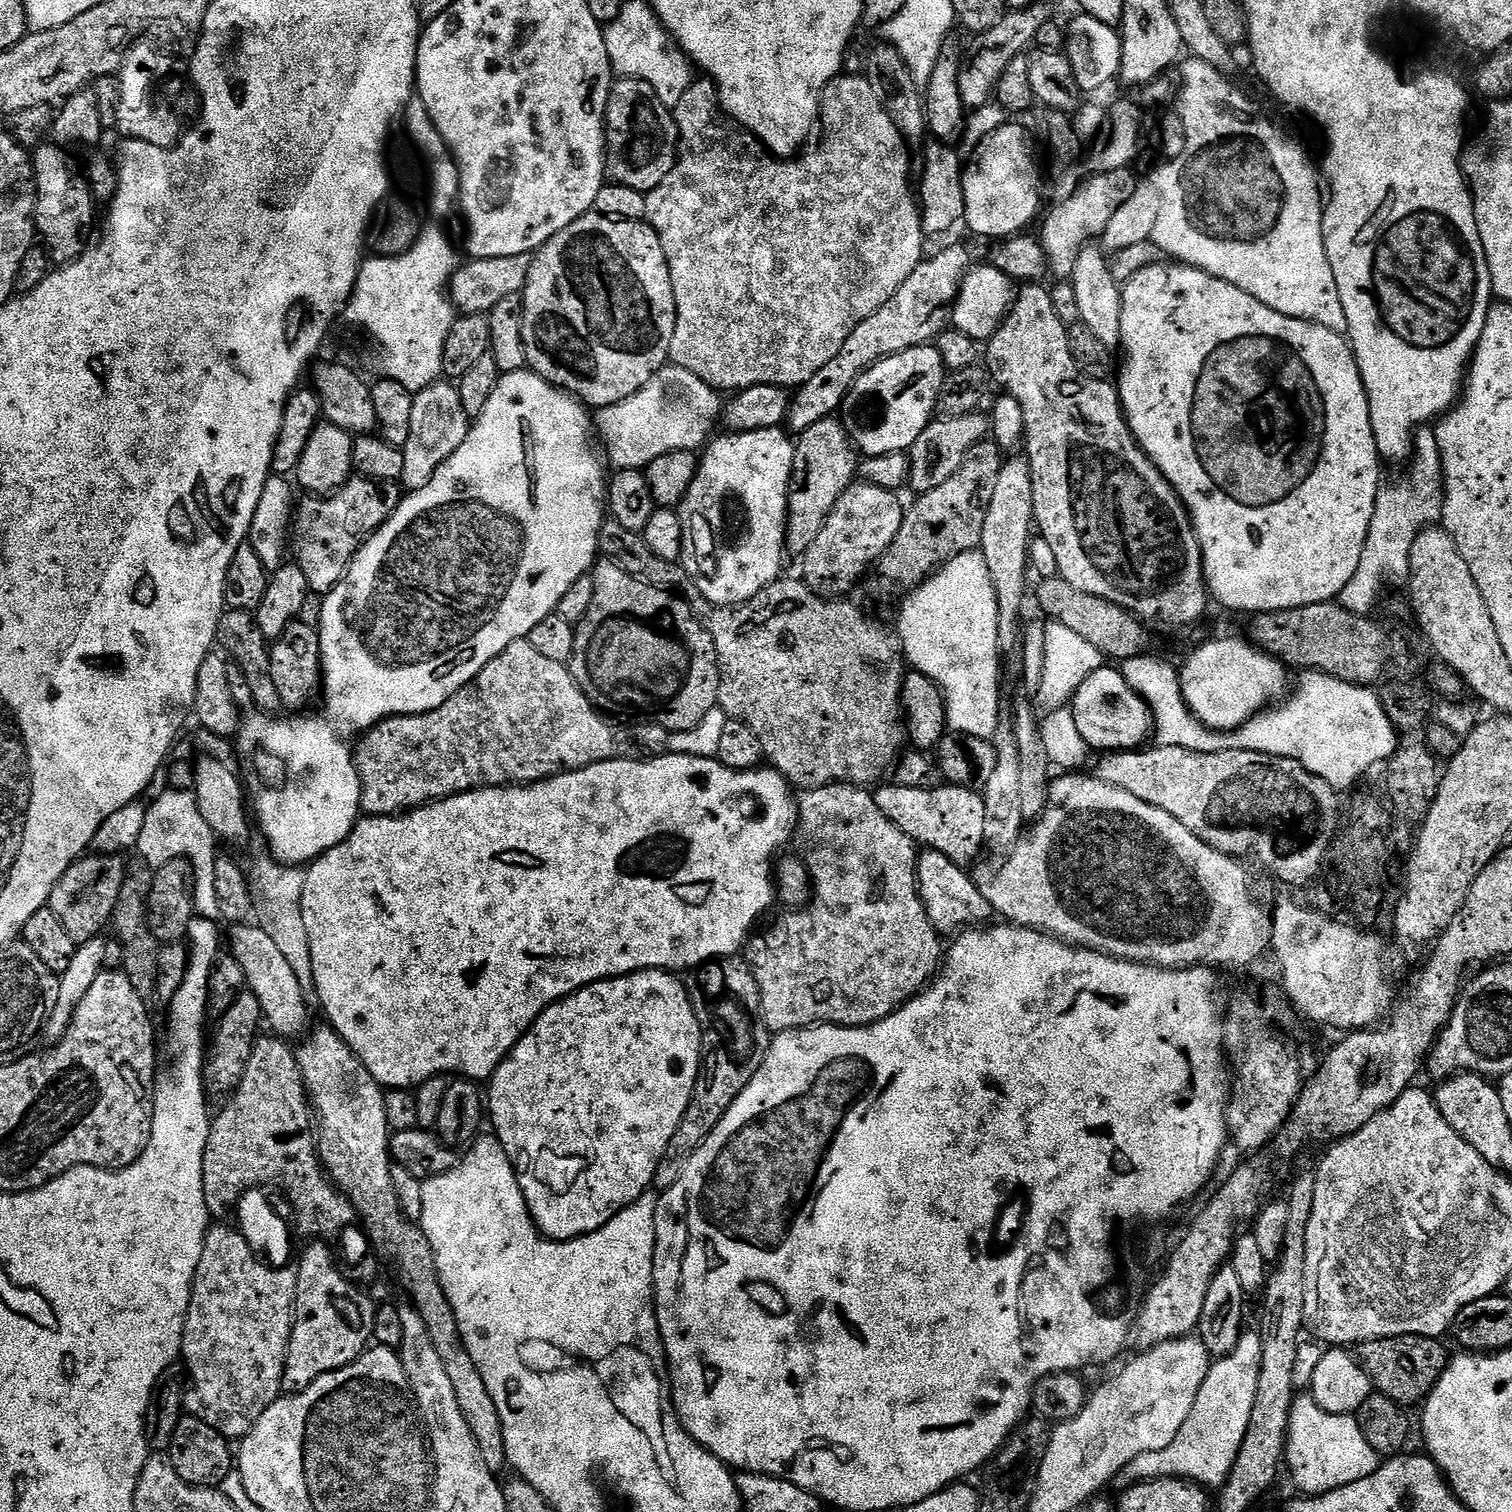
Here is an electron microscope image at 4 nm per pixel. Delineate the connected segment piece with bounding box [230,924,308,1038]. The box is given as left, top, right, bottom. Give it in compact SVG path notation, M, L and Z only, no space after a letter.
M240 924L235 927L236 934L232 938L231 955L244 971L245 985L258 998L261 1015L267 1027L269 1024L275 1031L273 1033L280 1038L296 1035L299 1037L307 1029L307 995L299 985L294 970L287 963L286 956L278 949L278 944L260 925L250 925Z

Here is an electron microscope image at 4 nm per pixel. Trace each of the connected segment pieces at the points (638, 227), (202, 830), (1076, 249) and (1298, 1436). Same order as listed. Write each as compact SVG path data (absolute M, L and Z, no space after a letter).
M595 210L587 212L586 215L574 222L570 222L570 226L566 226L566 230L554 234L554 238L550 238L542 247L536 249L531 257L529 274L522 291L522 299L524 298L524 308L522 307L522 342L528 359L527 367L531 371L538 373L546 382L550 382L556 388L561 388L563 392L570 393L581 404L592 410L599 410L611 404L617 404L626 398L630 398L638 390L642 390L642 386L646 386L646 382L652 380L656 371L669 363L670 342L672 341L672 332L676 328L675 304L671 302L665 303L664 312L656 312L655 308L656 300L662 299L663 296L665 299L666 296L666 284L664 281L666 272L659 263L656 265L654 261L647 260L647 256L660 258L663 255L662 242L651 224L644 220L612 220L609 216L601 216Z
M165 789L152 804L147 805L145 825L136 847L141 861L152 870L168 865L171 861L185 859L192 868L192 906L196 916L208 921L221 919L215 887L217 841L198 809L195 791L184 792Z
M1131 167L1116 169L1108 173L1095 173L1082 180L1075 191L1061 199L1046 216L1038 239L1050 261L1050 272L1064 282L1069 281L1077 265L1078 258L1085 251L1084 246L1093 237L1104 233L1112 214L1122 206L1140 187Z
M1310 1394L1297 1395L1292 1401L1282 1456L1286 1461L1286 1468L1292 1471L1293 1482L1301 1488L1301 1493L1310 1496L1323 1496L1330 1490L1350 1486L1350 1482L1358 1482L1358 1478L1370 1478L1370 1474L1377 1472L1382 1463L1380 1453L1376 1452L1374 1446L1370 1446L1370 1442L1366 1442L1366 1437L1362 1435L1355 1415L1330 1414L1318 1407Z

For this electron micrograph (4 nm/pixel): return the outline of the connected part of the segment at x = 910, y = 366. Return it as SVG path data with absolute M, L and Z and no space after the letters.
M931 343L902 350L898 354L882 358L874 366L865 368L860 377L850 386L842 405L842 423L857 453L869 457L911 450L914 442L918 442L922 430L926 430L926 426L934 419L936 400L943 389L945 379L944 363L938 350Z

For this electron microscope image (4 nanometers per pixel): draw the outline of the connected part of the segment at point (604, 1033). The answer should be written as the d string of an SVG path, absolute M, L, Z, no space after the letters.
M648 968L648 969L646 969L646 971L644 971L644 972L632 972L632 973L630 973L630 974L629 974L629 976L614 976L614 977L612 977L612 979L611 979L611 980L599 980L599 981L598 981L598 982L594 982L594 983L593 983L593 984L588 984L588 985L586 985L586 986L585 986L585 988L579 988L579 989L578 989L578 990L577 990L577 991L576 991L576 992L574 992L574 993L572 993L572 995L571 995L571 996L566 996L566 997L564 997L564 999L562 999L562 1000L559 1000L559 1001L558 1001L558 1002L557 1002L557 1003L556 1003L556 1004L552 1004L552 1005L550 1005L550 1006L549 1006L549 1007L548 1007L548 1008L547 1008L547 1010L546 1010L546 1011L545 1011L545 1012L543 1012L543 1014L542 1014L542 1015L541 1015L541 1016L540 1016L540 1017L538 1017L538 1019L537 1019L537 1020L535 1020L535 1021L534 1021L534 1023L532 1023L532 1027L531 1027L531 1028L529 1028L529 1029L528 1029L528 1033L527 1033L527 1034L525 1034L525 1036L523 1036L523 1038L522 1038L522 1039L521 1039L521 1040L520 1040L520 1041L518 1041L518 1043L516 1043L516 1044L515 1044L515 1045L514 1045L514 1046L513 1046L513 1048L512 1048L512 1051L511 1051L511 1052L509 1052L509 1054L508 1054L508 1056L507 1056L507 1057L506 1057L506 1059L505 1059L505 1060L504 1060L504 1061L503 1061L503 1062L502 1062L502 1063L500 1063L500 1064L499 1064L499 1066L497 1066L497 1068L496 1068L496 1072L495 1072L495 1074L493 1074L493 1076L492 1076L492 1078L491 1078L491 1080L489 1080L489 1081L487 1081L487 1084L486 1084L486 1112L487 1112L487 1115L488 1115L488 1116L489 1116L489 1117L490 1117L490 1124L491 1124L491 1120L492 1120L492 1128L493 1128L493 1129L492 1129L492 1128L491 1128L491 1131L492 1131L492 1132L493 1132L493 1133L494 1133L494 1135L495 1135L495 1137L496 1137L496 1139L497 1139L497 1140L499 1140L499 1141L500 1141L500 1145L501 1145L501 1146L502 1146L502 1147L503 1147L503 1148L504 1148L504 1149L505 1149L505 1150L506 1150L506 1154L507 1154L507 1155L508 1155L508 1161L509 1161L509 1162L511 1162L511 1164L512 1164L512 1169L514 1169L514 1170L515 1170L515 1172L516 1172L516 1181L518 1181L518 1182L519 1182L519 1183L520 1183L520 1189L521 1189L521 1190L522 1190L522 1191L524 1191L524 1200L525 1200L525 1202L527 1202L527 1203L528 1203L528 1210L529 1210L529 1212L531 1212L531 1214L532 1214L532 1218L533 1218L533 1220L535 1220L535 1221L536 1221L536 1227L537 1227L537 1228L539 1228L539 1229L540 1229L540 1231L541 1231L541 1233L543 1233L543 1235L544 1235L544 1236L545 1236L545 1237L547 1237L547 1239L550 1239L550 1240L575 1240L575 1239L576 1239L576 1237L577 1237L577 1236L590 1236L590 1235L592 1235L592 1233L594 1233L594 1232L596 1232L596 1231L598 1231L598 1229L600 1229L600 1228L601 1228L601 1227L602 1227L602 1226L606 1226L606 1225L607 1225L607 1224L609 1224L609 1222L611 1222L611 1220L612 1220L612 1219L613 1219L613 1218L614 1218L614 1217L616 1217L616 1216L617 1216L617 1215L618 1215L618 1214L619 1214L619 1213L620 1213L620 1212L621 1212L621 1211L622 1211L622 1210L626 1210L626 1209L627 1209L627 1208L629 1208L629 1207L630 1207L630 1205L631 1205L631 1204L632 1204L632 1203L634 1203L634 1202L635 1202L635 1200L636 1200L636 1199L637 1199L637 1198L638 1198L638 1197L639 1197L639 1196L641 1196L641 1195L642 1195L642 1193L643 1193L643 1192L647 1192L647 1191L649 1191L649 1189L651 1189L651 1188L652 1188L652 1187L653 1187L653 1183L652 1183L652 1179L653 1179L653 1178L654 1178L654 1174L655 1174L655 1173L656 1173L656 1171L657 1171L657 1170L658 1170L658 1162L662 1162L662 1154L666 1154L666 1146L670 1146L670 1138L674 1138L674 1130L678 1130L678 1122L682 1122L682 1114L686 1114L686 1106L690 1106L690 1098L691 1098L691 1097L692 1097L692 1095L693 1095L693 1094L694 1094L694 1086L695 1086L695 1085L696 1085L696 1080L697 1080L697 1078L699 1078L699 1077L700 1077L700 1066L701 1066L701 1063L702 1063L702 1045L703 1045L703 1043L704 1043L704 1036L703 1036L703 1034L701 1034L701 1032L700 1032L700 1023L699 1023L699 1022L698 1022L698 1018L697 1018L697 1017L696 1017L696 1011L695 1011L695 1010L694 1010L694 1006L693 1006L693 1005L692 1005L692 997L691 997L691 995L690 995L690 992L689 992L689 989L687 989L687 990L686 990L686 989L684 989L684 984L683 984L683 982L682 982L682 981L680 981L680 979L681 979L681 977L680 977L680 976L679 976L679 975L676 975L676 974L673 974L673 973L671 973L671 972L665 972L665 971L663 971L663 970L661 970L661 969L659 969L659 968Z

